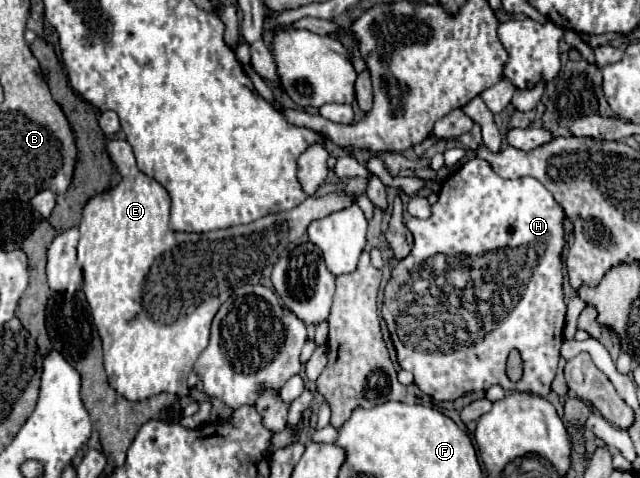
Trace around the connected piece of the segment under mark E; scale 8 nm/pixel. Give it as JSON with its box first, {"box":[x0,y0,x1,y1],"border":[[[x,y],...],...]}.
{"box":[77,140,353,402],"border":[[[111,140],[107,144],[107,152],[123,176],[123,184],[117,184],[113,190],[102,192],[87,202],[79,224],[81,238],[77,246],[79,262],[83,266],[85,298],[91,308],[97,332],[103,340],[105,372],[109,376],[109,384],[127,400],[137,402],[161,392],[185,396],[189,392],[187,376],[191,374],[199,354],[209,344],[211,320],[219,306],[233,294],[233,290],[255,280],[265,268],[273,266],[279,258],[279,252],[285,250],[291,240],[299,238],[311,220],[341,210],[353,198],[347,194],[329,194],[323,198],[309,196],[291,210],[267,214],[251,224],[239,224],[201,234],[185,234],[169,228],[171,198],[155,178],[149,178],[137,168],[129,142]]]}

